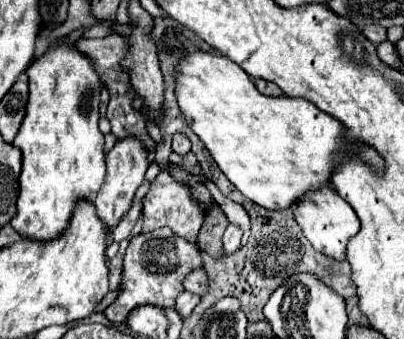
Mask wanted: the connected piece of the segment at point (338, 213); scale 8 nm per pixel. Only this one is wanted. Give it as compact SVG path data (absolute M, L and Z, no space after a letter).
M325 189L325 193L313 193L313 197L307 197L305 201L301 201L301 205L295 205L293 211L295 211L297 223L305 231L305 237L319 253L335 261L347 259L347 243L351 237L357 235L361 225L359 225L357 213L345 199L341 199L333 189Z

